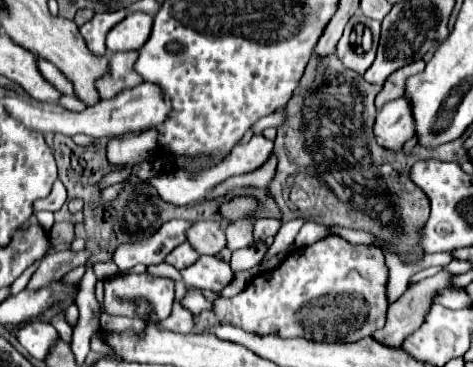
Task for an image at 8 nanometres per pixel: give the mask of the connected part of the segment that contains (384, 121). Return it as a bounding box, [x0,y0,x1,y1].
[375,95,415,149]

